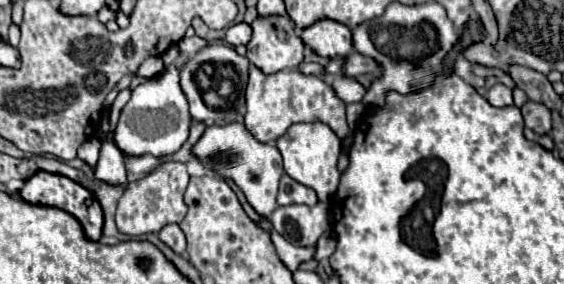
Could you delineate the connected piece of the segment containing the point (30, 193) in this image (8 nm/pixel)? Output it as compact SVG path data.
M37 172L31 178L25 180L25 186L21 188L21 198L29 204L41 204L41 206L53 206L53 208L61 208L69 214L73 214L83 230L85 236L89 240L99 240L101 238L101 228L103 228L103 212L99 202L93 198L93 192L85 190L81 184L61 176L61 174L49 174L49 172Z

